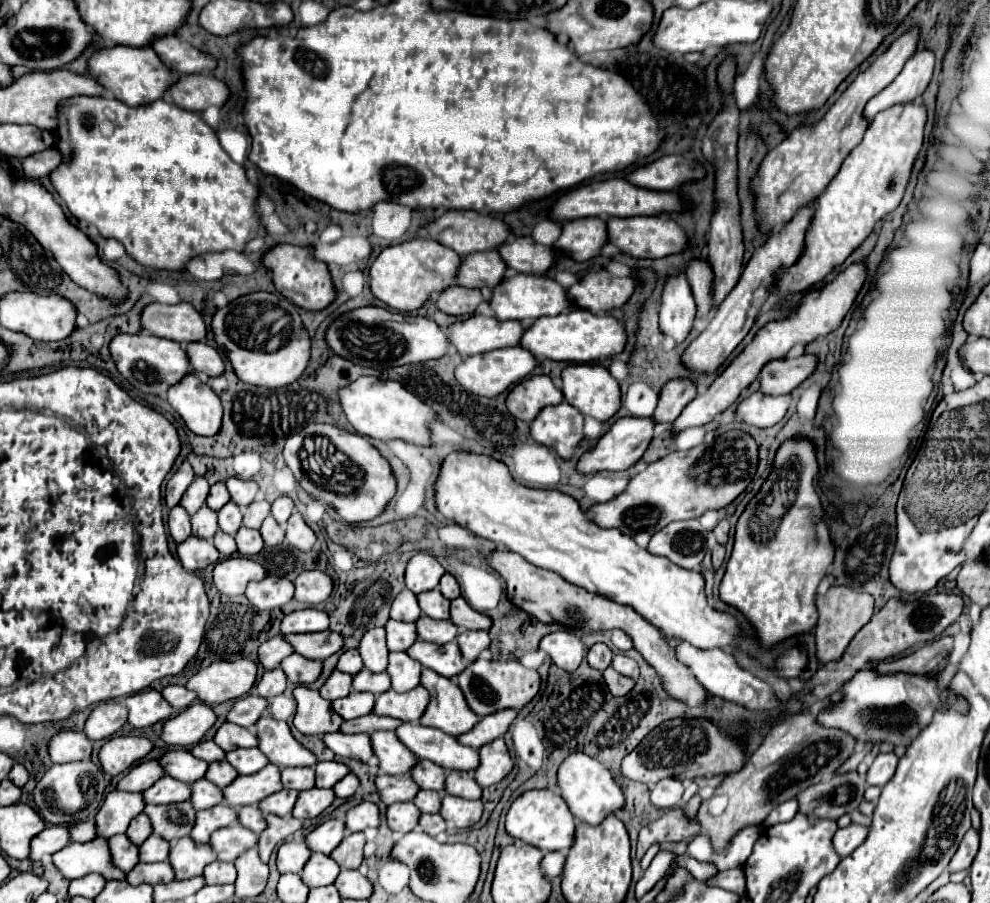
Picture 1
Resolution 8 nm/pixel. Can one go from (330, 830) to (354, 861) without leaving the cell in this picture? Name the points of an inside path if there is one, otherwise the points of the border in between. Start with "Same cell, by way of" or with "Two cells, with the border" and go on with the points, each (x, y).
Two cells, with the border (330, 856), (331, 851), (334, 851), (335, 847), (339, 846), (339, 843), (343, 841), (343, 839), (346, 837), (346, 834)

